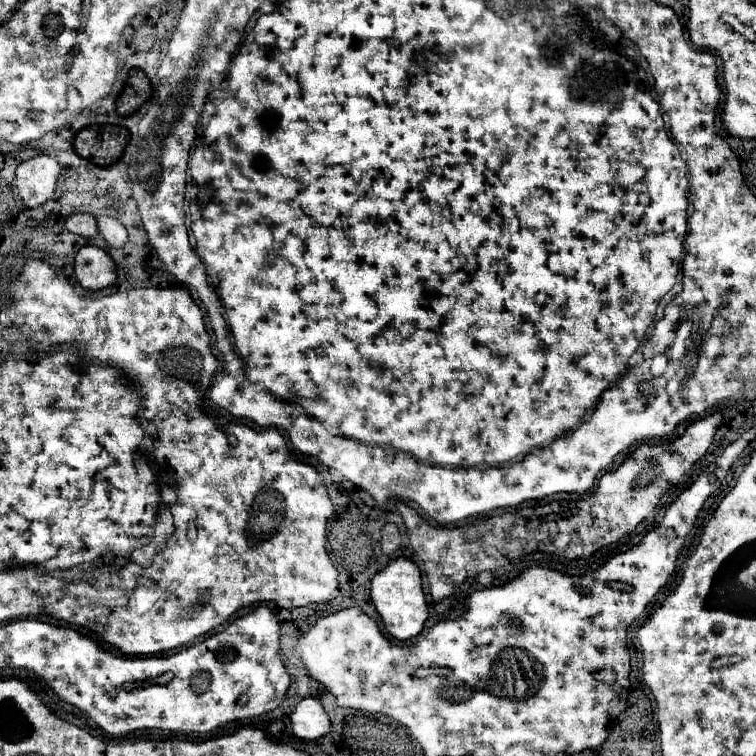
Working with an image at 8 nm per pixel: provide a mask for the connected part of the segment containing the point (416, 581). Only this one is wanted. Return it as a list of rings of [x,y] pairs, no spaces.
[[[399,556],[375,574],[375,578],[371,580],[371,598],[379,616],[385,622],[387,632],[397,640],[409,640],[423,630],[429,610],[427,610],[427,602],[421,586],[421,572],[417,564],[411,562],[409,558]]]

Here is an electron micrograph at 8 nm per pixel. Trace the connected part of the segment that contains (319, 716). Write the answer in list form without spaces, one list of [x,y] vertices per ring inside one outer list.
[[[303,698],[291,714],[293,734],[301,740],[317,740],[329,732],[329,726],[329,716],[317,698]]]

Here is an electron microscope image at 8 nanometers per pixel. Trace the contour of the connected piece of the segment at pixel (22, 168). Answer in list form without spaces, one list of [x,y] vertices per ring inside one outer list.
[[[45,154],[17,166],[17,190],[27,208],[37,208],[53,196],[59,170],[59,162]]]

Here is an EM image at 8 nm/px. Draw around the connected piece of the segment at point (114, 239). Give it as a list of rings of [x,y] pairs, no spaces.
[[[97,216],[97,224],[99,224],[99,234],[105,238],[105,242],[109,246],[123,246],[127,242],[127,230],[125,226],[111,216]]]

